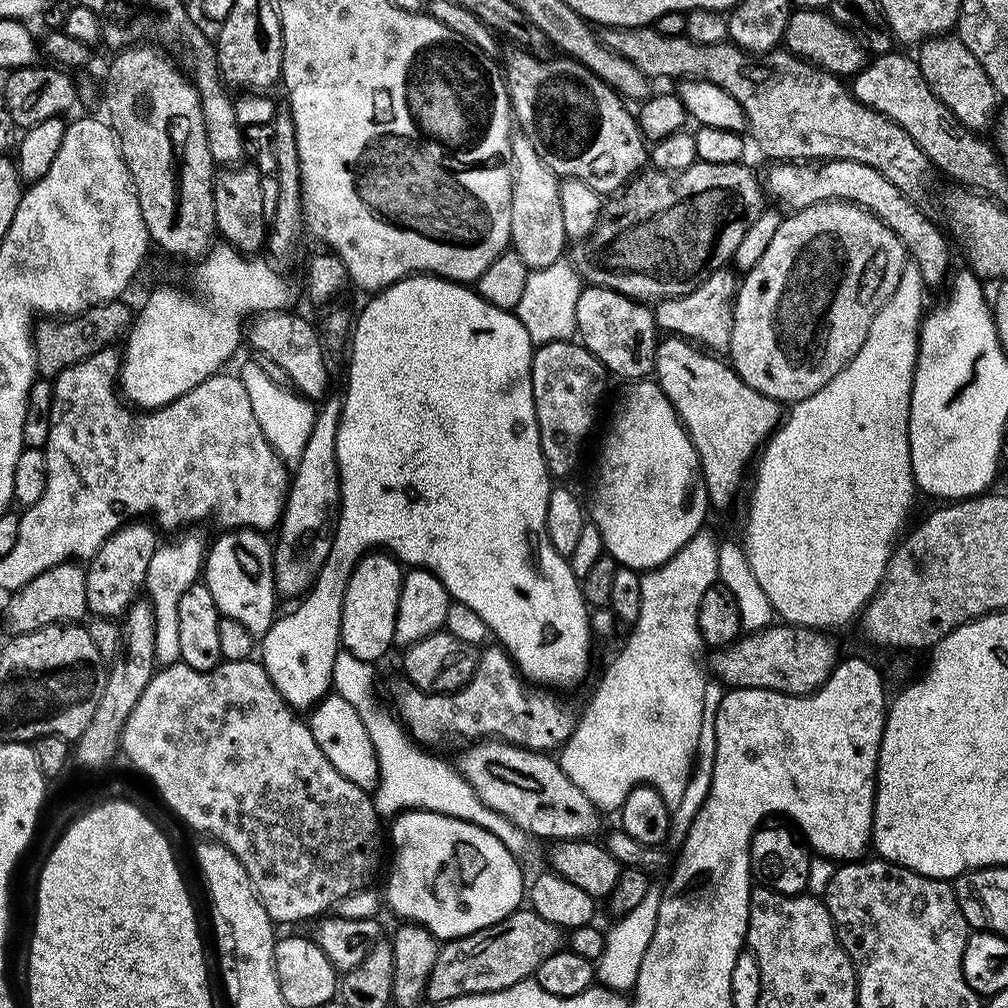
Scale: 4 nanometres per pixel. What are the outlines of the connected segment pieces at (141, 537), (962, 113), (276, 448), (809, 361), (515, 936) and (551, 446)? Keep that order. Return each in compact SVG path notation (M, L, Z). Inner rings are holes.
M136 518L121 525L87 561L86 602L93 617L123 617L128 607L141 595L150 558L154 558L158 547L157 529L151 524L152 529L147 522L147 519Z
M945 34L934 36L919 45L918 63L922 70L922 78L926 78L926 86L934 90L937 98L943 102L971 132L983 133L983 128L991 129L998 116L998 93L991 78L986 74L982 62L970 54L970 50L960 41L959 35Z
M252 360L245 362L244 369L239 369L238 375L241 382L245 384L246 393L250 396L251 409L254 410L262 434L269 440L272 451L285 465L295 466L298 458L302 458L306 438L310 438L310 430L314 426L316 408L313 401L301 398L291 387L279 388L272 381L271 374Z
M823 200L820 204L806 206L785 215L778 230L774 230L774 238L770 238L770 246L766 246L766 251L762 258L758 258L756 265L743 273L736 289L736 302L732 305L732 333L727 350L732 367L740 375L742 382L746 382L746 386L772 400L795 402L810 398L815 392L822 390L822 386L829 384L851 362L854 354L858 354L858 350L862 350L862 342L866 342L866 334L870 334L870 322L874 322L874 314L878 314L890 294L894 294L905 263L906 250L899 238L879 218L857 204L848 204L845 200Z
M524 906L512 912L502 922L494 922L494 926L486 926L482 930L474 930L474 934L459 936L440 945L440 953L434 962L434 970L428 979L427 999L433 1000L436 1006L443 1006L446 1001L459 996L484 996L487 992L501 992L518 982L535 977L538 966L550 958L550 954L561 951L566 936L554 922L546 922L531 907Z
M575 339L546 342L533 351L532 393L538 422L538 438L544 461L553 477L568 476L575 470L576 463L580 460L580 447L596 424L596 407L599 406L600 395L604 392L604 384L600 380L609 379L609 376L610 373L602 366L602 362L598 362L598 358L594 358L594 354L590 354L590 350L586 350L584 345Z

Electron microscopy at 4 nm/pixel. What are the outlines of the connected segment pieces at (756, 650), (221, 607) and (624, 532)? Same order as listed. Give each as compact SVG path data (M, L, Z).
M773 623L761 632L741 635L726 648L715 649L711 653L713 677L729 689L765 688L791 696L810 696L828 681L838 663L836 644L828 636L815 628Z
M237 528L223 533L216 541L211 541L210 547L206 552L206 559L202 569L202 583L208 587L210 594L214 594L216 609L221 616L229 616L237 622L242 622L246 630L257 638L263 638L270 630L272 621L277 619L276 600L278 593L276 591L276 579L274 578L274 548L263 531L254 528Z
M645 378L635 381L634 386L629 388L632 389L625 394L624 401L621 402L620 409L617 410L616 417L612 420L612 429L609 430L608 437L601 442L600 453L596 456L596 489L592 492L590 520L602 534L605 553L613 556L617 565L625 568L647 570L662 566L670 558L674 558L674 554L678 554L678 550L682 550L682 546L686 546L686 542L690 542L690 538L694 538L694 534L705 527L704 515L710 512L710 501L708 491L704 485L704 476L700 473L700 459L696 453L696 448L693 446L692 439L689 438L684 424L678 418L674 406L668 401L660 385L656 383L655 379Z

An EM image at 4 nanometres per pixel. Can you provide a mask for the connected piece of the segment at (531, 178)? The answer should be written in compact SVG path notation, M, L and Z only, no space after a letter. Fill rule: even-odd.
M522 134L513 135L506 163L512 173L510 194L510 248L522 258L529 270L542 266L554 266L565 255L570 241L566 225L562 223L562 200L560 180L538 158L530 138ZM565 247L565 248L564 248Z

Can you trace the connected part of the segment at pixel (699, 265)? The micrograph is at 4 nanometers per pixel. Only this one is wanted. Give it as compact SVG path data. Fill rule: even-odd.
M697 160L681 172L663 172L645 167L623 189L603 205L594 230L570 248L570 263L585 285L609 288L631 300L659 302L694 291L714 270L725 267L735 257L746 230L765 211L766 188L747 168L747 163L719 164Z

